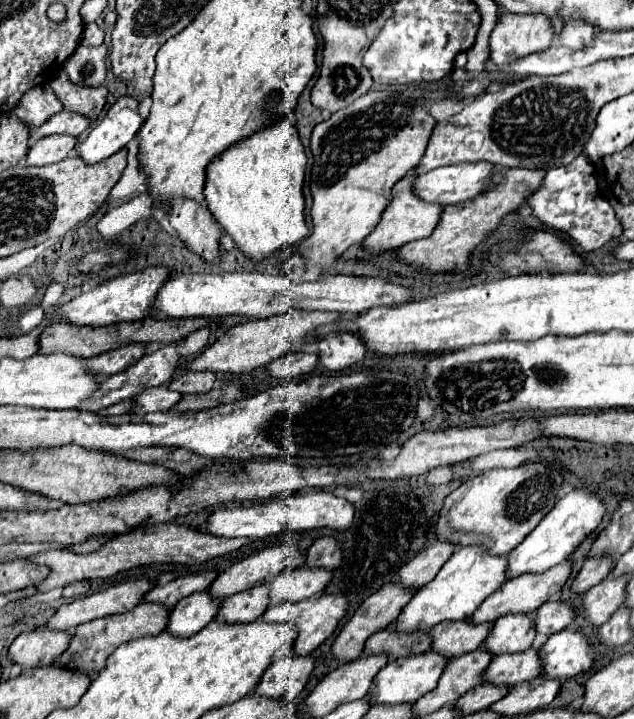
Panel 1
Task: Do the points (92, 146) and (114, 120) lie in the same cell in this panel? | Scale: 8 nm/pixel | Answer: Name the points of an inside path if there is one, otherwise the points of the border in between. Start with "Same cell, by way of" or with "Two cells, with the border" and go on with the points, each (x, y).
Same cell, by way of (98, 131), (111, 127)

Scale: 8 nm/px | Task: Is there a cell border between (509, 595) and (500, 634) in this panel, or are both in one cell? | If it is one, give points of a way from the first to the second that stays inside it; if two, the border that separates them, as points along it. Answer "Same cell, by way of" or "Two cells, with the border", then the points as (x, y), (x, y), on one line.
Two cells, with the border (492, 622), (495, 622), (497, 619), (499, 619), (499, 617), (504, 617), (510, 614), (534, 614)

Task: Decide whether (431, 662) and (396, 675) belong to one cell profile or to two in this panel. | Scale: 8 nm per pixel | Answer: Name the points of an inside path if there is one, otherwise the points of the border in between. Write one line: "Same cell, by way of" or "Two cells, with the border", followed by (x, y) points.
Same cell, by way of (426, 669), (418, 676)

